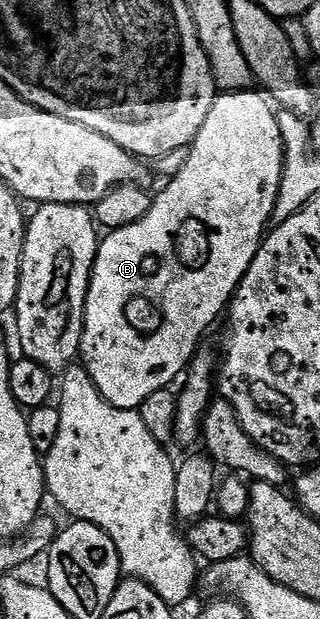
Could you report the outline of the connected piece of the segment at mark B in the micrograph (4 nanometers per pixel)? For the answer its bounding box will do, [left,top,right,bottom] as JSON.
[79,89,284,410]

